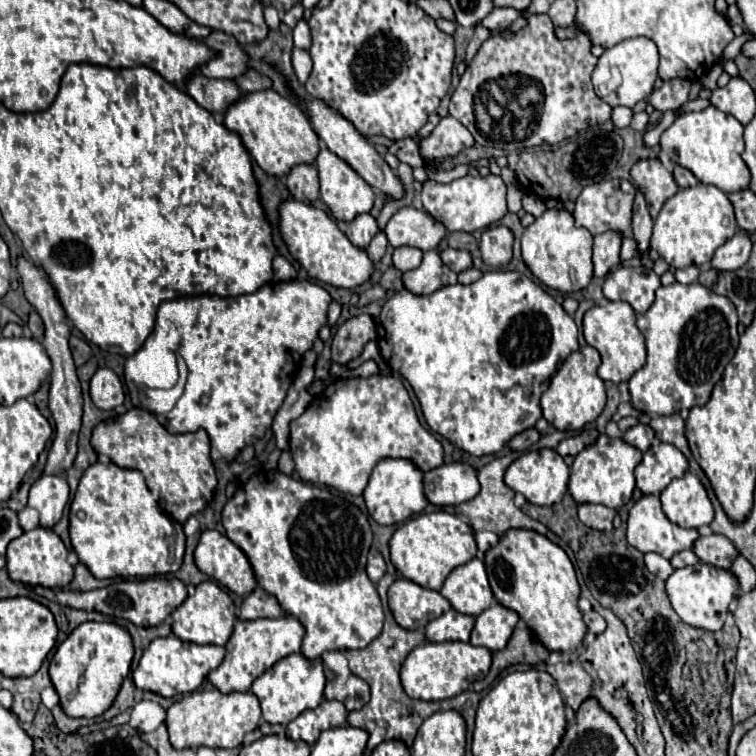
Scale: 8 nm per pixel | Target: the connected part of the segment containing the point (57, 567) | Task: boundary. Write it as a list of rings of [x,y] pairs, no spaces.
[[[44,527],[26,531],[20,537],[12,539],[8,545],[6,557],[8,557],[8,563],[6,563],[8,577],[22,585],[40,585],[40,587],[54,589],[54,587],[66,587],[74,577],[74,569],[66,561],[68,551],[64,547],[64,543],[60,541],[60,537],[54,531],[44,529]]]

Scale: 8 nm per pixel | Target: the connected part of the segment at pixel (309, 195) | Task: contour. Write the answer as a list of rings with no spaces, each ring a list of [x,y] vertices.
[[[296,165],[288,173],[288,189],[298,201],[316,201],[318,199],[318,171],[314,165]]]

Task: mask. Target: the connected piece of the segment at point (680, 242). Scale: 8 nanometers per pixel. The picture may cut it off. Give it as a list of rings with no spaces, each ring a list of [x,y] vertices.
[[[696,185],[688,189],[680,189],[674,197],[670,197],[660,215],[654,221],[654,233],[650,239],[650,247],[654,247],[660,257],[674,269],[686,269],[690,265],[702,267],[708,265],[714,257],[714,251],[724,245],[738,231],[732,203],[726,193],[722,193],[714,185]]]

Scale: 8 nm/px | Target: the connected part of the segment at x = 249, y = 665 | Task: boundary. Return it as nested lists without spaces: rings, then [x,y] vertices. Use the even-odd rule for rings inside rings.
[[[282,615],[278,619],[256,619],[256,621],[238,621],[230,641],[226,643],[226,657],[218,669],[208,675],[208,681],[222,693],[248,691],[256,677],[270,669],[276,661],[286,655],[298,653],[304,639],[304,627],[298,619]]]

